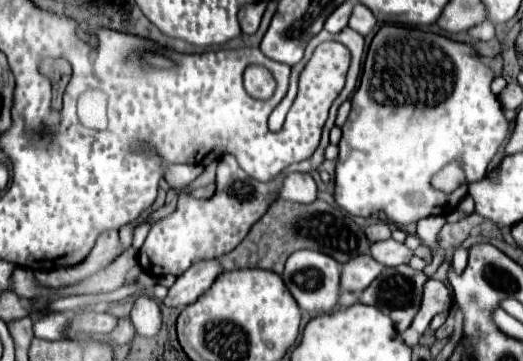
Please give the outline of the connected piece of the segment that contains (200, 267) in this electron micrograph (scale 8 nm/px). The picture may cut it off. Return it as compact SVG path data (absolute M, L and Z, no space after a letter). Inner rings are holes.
M203 259L191 265L181 277L177 277L175 285L169 289L167 299L163 301L167 307L185 307L199 299L205 291L211 289L219 273L225 269L217 259Z

